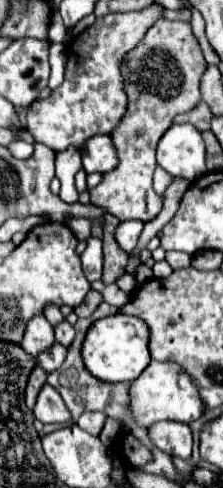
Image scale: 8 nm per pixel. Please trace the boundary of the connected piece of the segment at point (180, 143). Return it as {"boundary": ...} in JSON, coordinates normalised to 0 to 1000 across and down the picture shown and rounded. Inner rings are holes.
{"boundary":[[[767,256],[704,297],[704,334],[776,363],[892,367],[928,355],[919,297],[865,256]]]}

